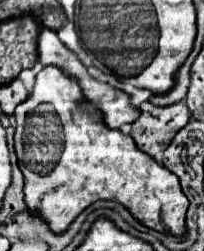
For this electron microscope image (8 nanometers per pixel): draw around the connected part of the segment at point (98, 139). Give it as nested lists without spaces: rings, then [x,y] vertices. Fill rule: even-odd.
[[[48,65],[42,67],[34,79],[32,93],[26,101],[18,103],[16,117],[16,155],[22,157],[22,131],[24,117],[34,111],[38,103],[52,103],[64,127],[64,151],[60,161],[48,173],[36,173],[20,163],[24,173],[24,195],[26,205],[32,213],[38,213],[54,233],[62,233],[80,211],[92,205],[98,199],[112,199],[122,203],[140,223],[162,233],[182,235],[188,197],[182,193],[178,177],[168,171],[162,163],[148,157],[142,149],[136,149],[136,143],[130,135],[124,135],[118,129],[108,129],[90,101],[84,101],[80,85],[74,77],[68,77],[60,67]]]

